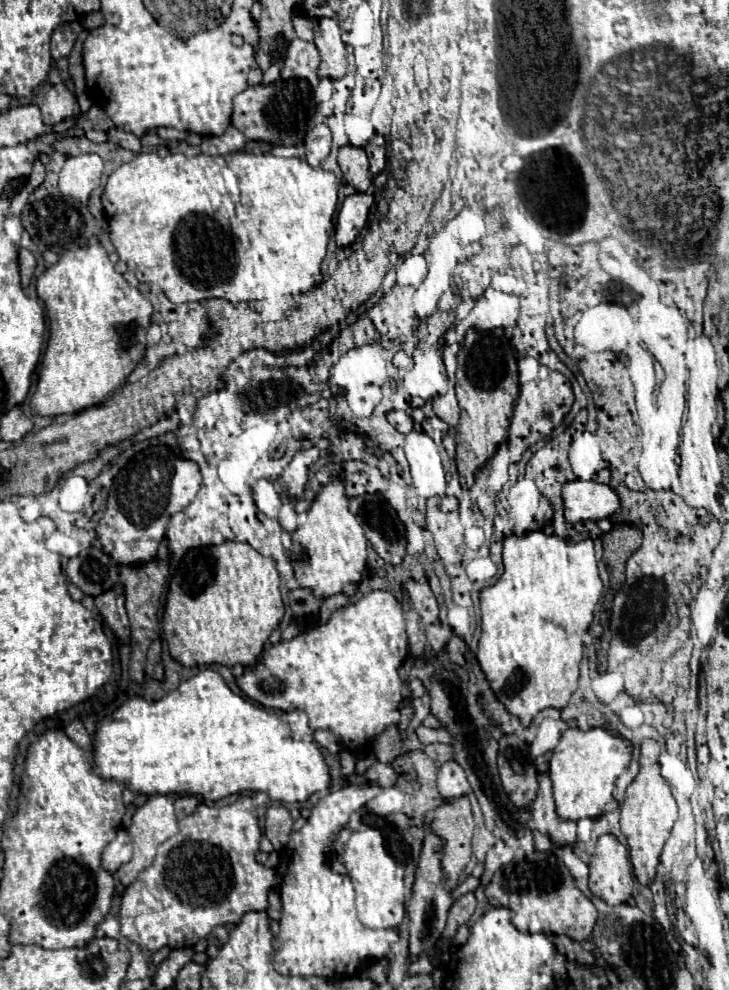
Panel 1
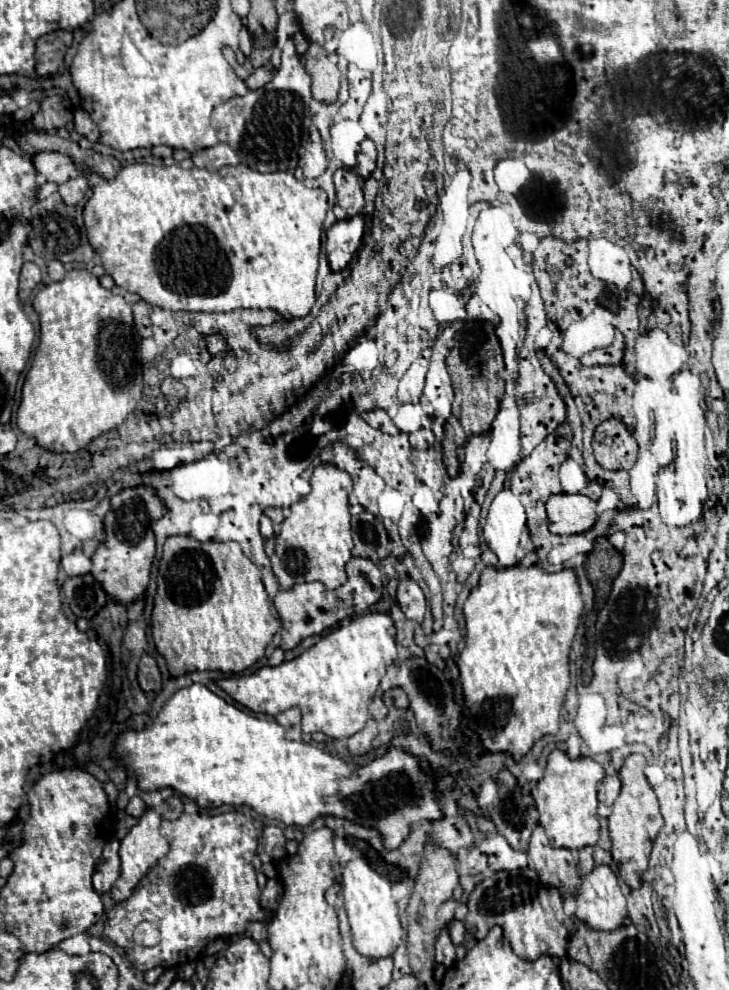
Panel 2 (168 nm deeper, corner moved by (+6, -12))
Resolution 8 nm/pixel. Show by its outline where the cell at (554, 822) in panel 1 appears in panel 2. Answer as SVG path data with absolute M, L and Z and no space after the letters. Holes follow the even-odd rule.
M537 826L531 834L527 856L529 866L539 874L539 880L545 886L557 888L563 896L577 894L581 878L573 852L565 848L553 848L541 826Z

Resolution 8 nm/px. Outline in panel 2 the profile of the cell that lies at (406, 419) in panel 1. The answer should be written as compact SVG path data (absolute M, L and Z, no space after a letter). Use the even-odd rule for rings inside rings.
M381 408L365 412L363 418L365 418L365 422L371 424L373 428L379 428L379 430L383 430L383 432L387 432L387 434L399 434L399 430L395 428L395 424L393 424L391 418L387 416L387 412L381 410Z

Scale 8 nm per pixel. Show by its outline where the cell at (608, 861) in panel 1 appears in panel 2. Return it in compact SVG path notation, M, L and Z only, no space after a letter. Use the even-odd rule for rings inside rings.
M595 866L593 872L583 878L583 884L581 884L579 894L577 894L575 916L579 920L583 920L593 930L611 932L623 924L623 920L627 916L627 902L625 902L625 896L617 884L617 876L611 872L609 866Z

